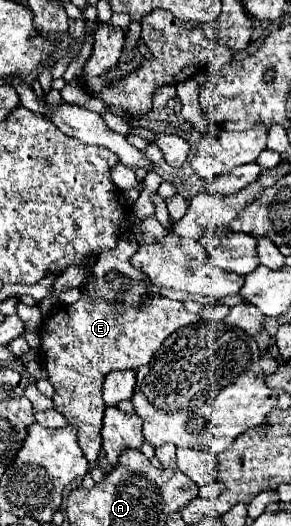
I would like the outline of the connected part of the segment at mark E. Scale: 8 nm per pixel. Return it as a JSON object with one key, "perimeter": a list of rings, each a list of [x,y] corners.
{"perimeter":[[[87,293],[71,303],[59,305],[53,315],[43,323],[41,337],[41,359],[49,373],[49,381],[55,387],[53,403],[55,409],[77,427],[79,447],[83,449],[91,467],[97,467],[101,451],[101,421],[105,401],[101,397],[101,385],[109,371],[115,369],[137,369],[153,359],[153,353],[161,343],[185,325],[193,325],[201,315],[191,313],[181,301],[167,297],[145,297],[139,307],[127,307],[123,301],[91,299]]]}

